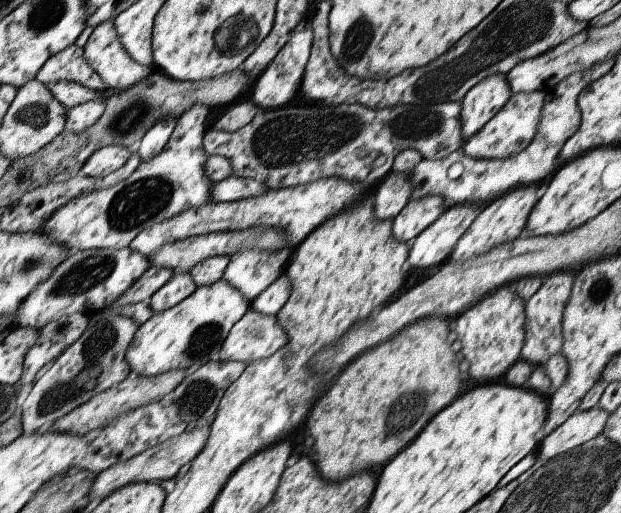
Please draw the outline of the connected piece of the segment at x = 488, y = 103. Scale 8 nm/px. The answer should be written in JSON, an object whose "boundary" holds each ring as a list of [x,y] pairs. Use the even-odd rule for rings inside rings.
{"boundary":[[[495,73],[477,83],[461,101],[462,131],[465,141],[488,123],[512,94],[507,74]]]}

